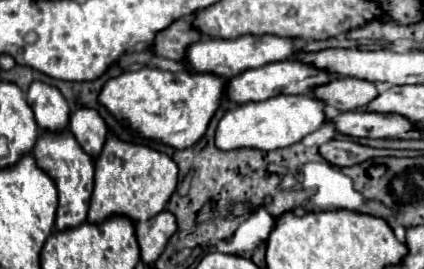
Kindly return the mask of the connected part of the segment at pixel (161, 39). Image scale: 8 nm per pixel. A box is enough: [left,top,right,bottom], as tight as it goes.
[152,18,200,62]

